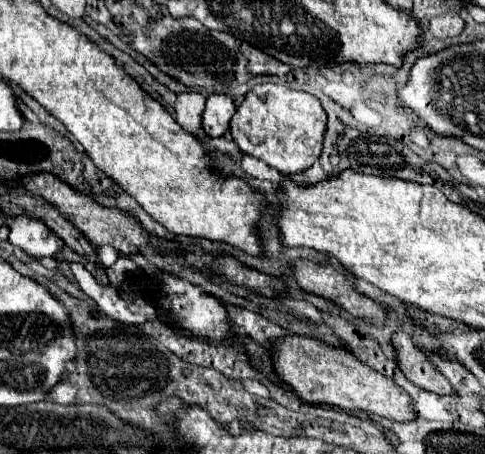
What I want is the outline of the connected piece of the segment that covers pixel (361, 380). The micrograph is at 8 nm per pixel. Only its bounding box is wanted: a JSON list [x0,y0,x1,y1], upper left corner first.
[274,334,418,422]

